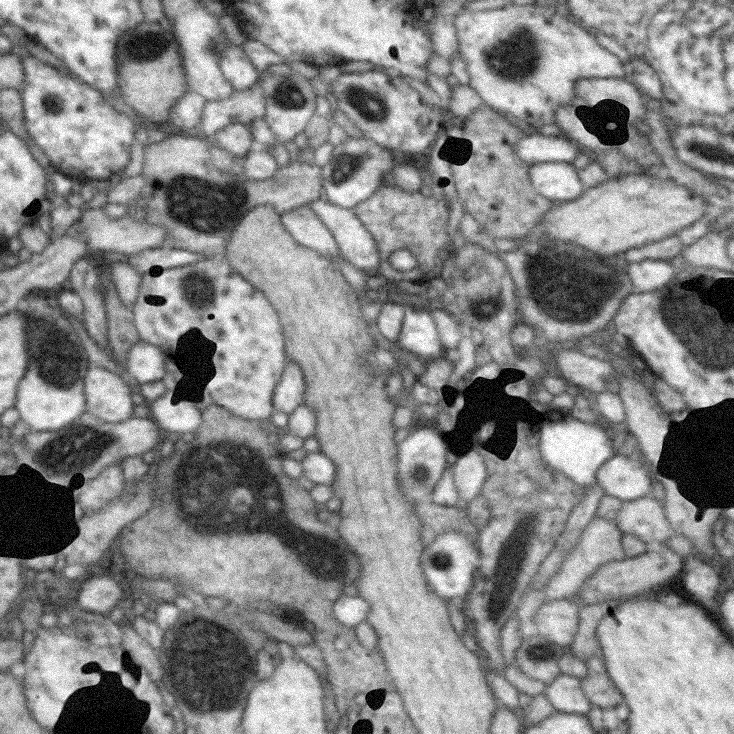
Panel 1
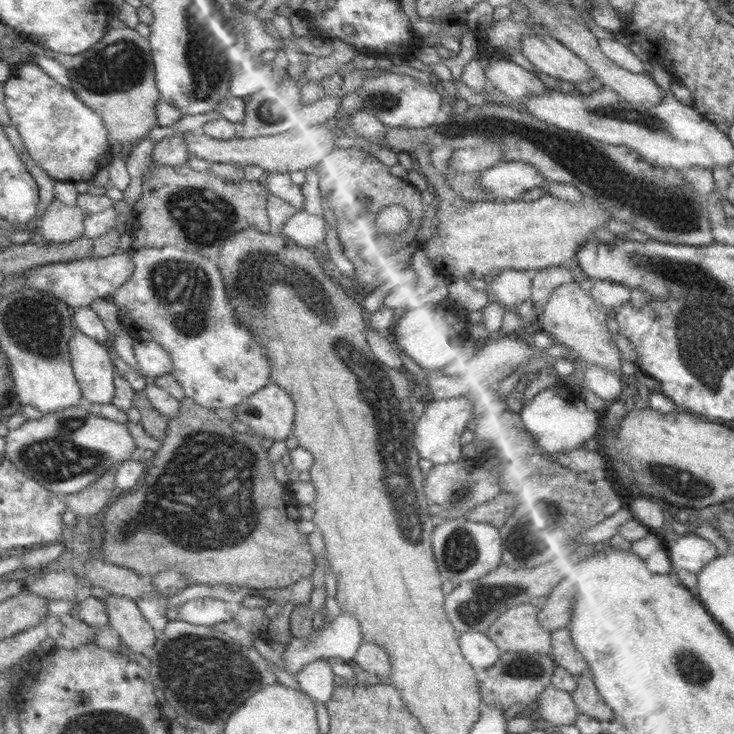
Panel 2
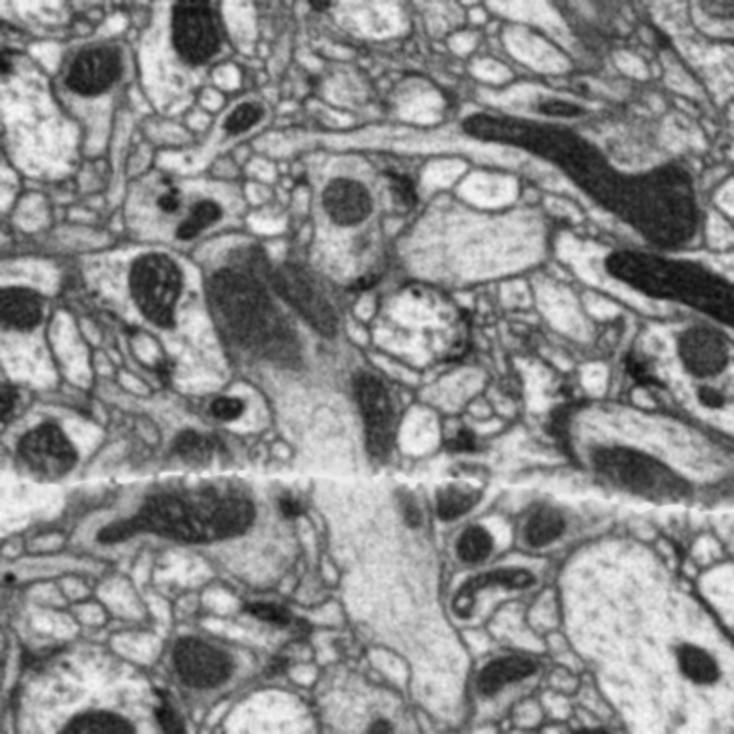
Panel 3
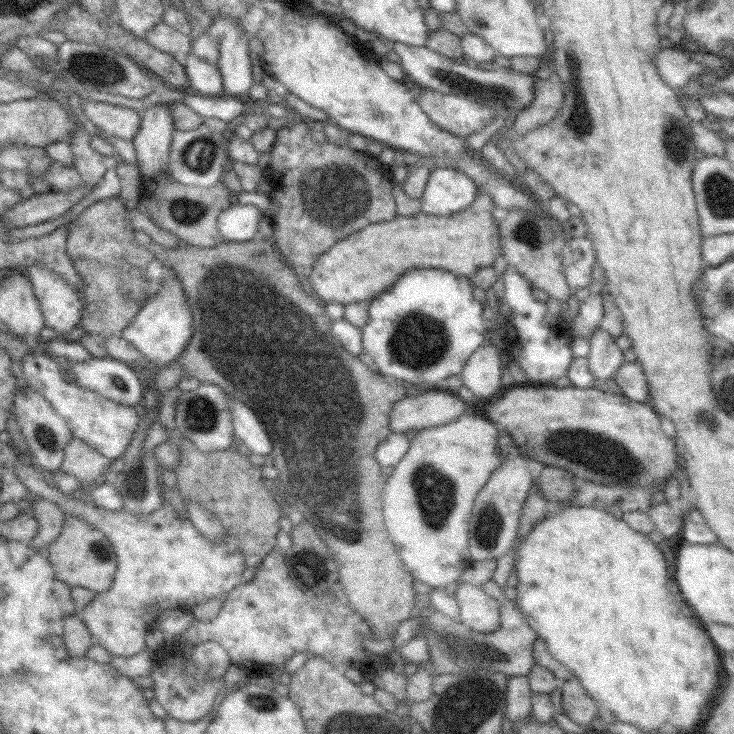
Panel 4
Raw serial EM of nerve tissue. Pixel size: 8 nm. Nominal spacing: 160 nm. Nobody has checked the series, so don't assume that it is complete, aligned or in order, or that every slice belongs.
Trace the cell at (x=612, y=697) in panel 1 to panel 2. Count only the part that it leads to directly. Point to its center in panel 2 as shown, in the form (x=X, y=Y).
(x=587, y=697)

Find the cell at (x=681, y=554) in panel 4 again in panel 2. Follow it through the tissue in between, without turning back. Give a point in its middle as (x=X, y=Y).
(x=732, y=587)

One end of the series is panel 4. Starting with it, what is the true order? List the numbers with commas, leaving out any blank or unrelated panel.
4, 3, 2, 1

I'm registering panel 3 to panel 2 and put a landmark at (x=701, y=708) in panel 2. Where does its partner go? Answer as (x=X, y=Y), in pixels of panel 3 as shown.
(x=711, y=713)

